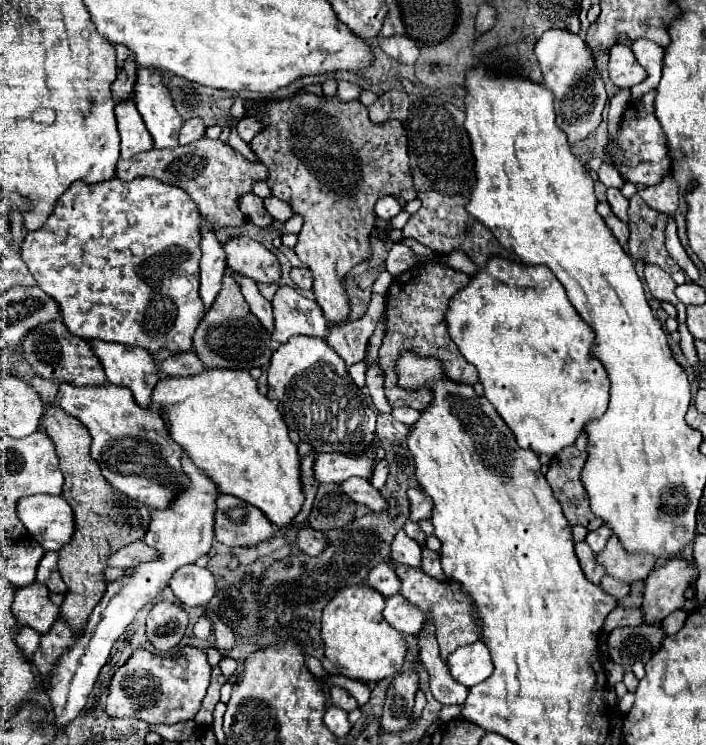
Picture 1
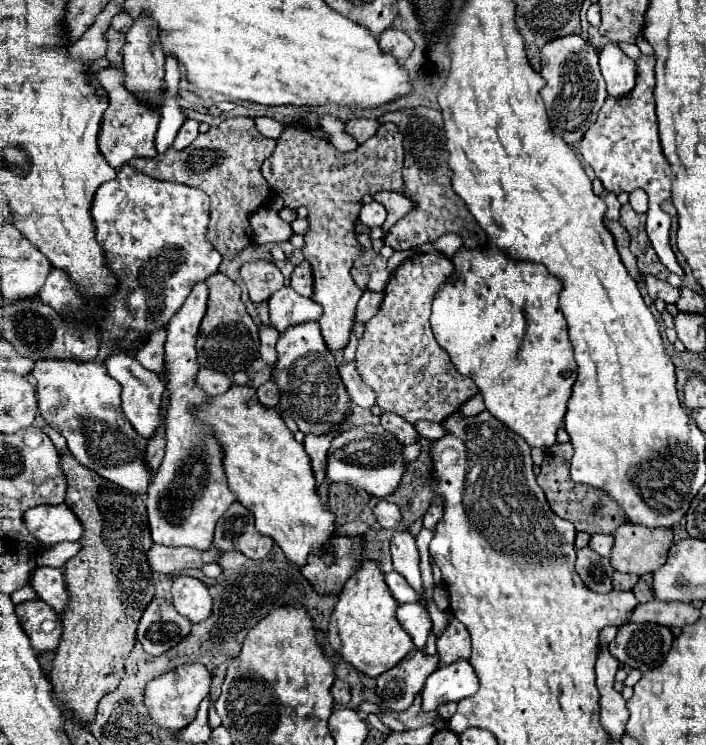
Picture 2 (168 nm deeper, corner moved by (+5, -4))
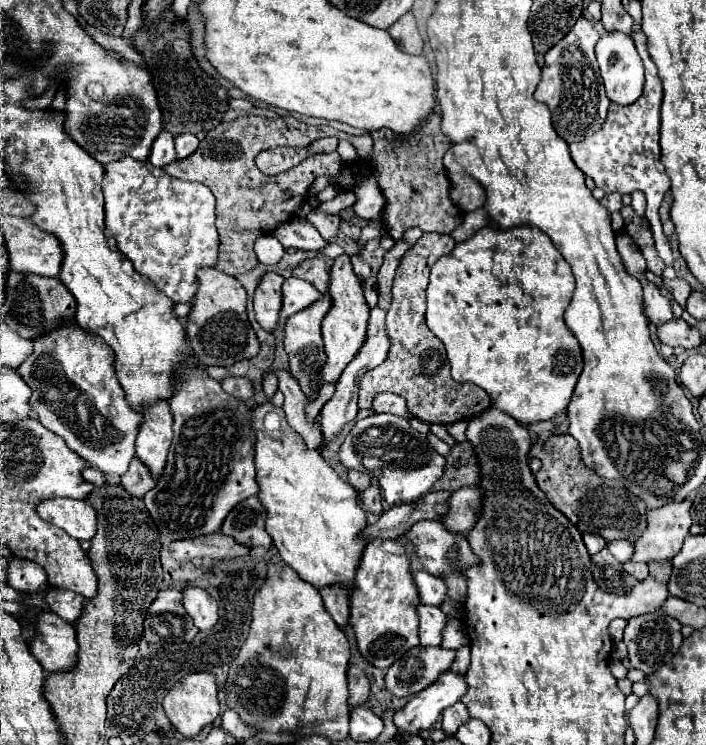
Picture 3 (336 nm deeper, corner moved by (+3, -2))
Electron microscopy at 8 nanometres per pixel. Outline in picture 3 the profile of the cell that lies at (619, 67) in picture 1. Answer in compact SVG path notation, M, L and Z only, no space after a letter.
M622 31L604 33L596 45L596 59L598 59L598 67L600 67L600 75L602 75L608 99L618 105L636 103L644 87L644 67L642 67L642 61L640 61L640 55L636 51L632 37Z

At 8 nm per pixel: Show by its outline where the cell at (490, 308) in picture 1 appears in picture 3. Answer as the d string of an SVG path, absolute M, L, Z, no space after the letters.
M518 225L512 227L508 231L500 231L494 227L484 227L480 231L476 231L468 241L456 243L454 251L444 255L442 259L438 259L438 263L432 267L430 273L430 283L428 283L428 309L426 309L426 325L428 329L444 343L446 347L446 355L452 367L452 379L454 381L466 381L466 383L474 383L478 387L482 387L490 397L492 397L492 405L504 413L508 413L510 417L514 417L520 423L538 423L538 421L548 421L554 419L556 415L564 413L574 385L582 373L582 349L578 339L570 333L570 329L564 323L564 309L570 303L570 295L574 291L574 277L570 271L570 265L562 259L562 255L558 255L554 243L550 243L550 237L546 237L538 227L530 227L530 225Z

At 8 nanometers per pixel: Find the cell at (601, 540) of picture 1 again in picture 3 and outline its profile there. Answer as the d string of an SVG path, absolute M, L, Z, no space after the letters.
M618 541L618 543L608 543L608 549L612 551L612 555L620 561L626 563L632 559L634 555L634 545L630 541Z

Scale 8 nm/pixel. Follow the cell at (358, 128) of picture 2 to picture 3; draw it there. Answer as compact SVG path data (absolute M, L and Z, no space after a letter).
M238 117L230 123L218 125L214 131L206 135L206 139L200 143L198 151L190 155L190 159L180 159L164 167L164 171L172 177L184 179L184 181L196 181L206 185L212 195L216 197L218 203L218 213L216 213L216 229L218 229L218 263L216 269L230 273L230 275L240 275L248 273L258 265L258 259L252 251L254 241L262 235L270 235L280 223L292 221L296 217L296 211L300 209L300 199L302 203L308 197L308 191L314 183L316 177L338 177L342 173L344 161L338 153L316 153L306 157L298 167L276 175L268 177L260 173L256 167L254 159L260 151L280 147L280 145L292 145L292 147L308 147L320 137L338 137L346 139L354 145L356 153L360 159L370 161L372 155L372 137L368 133L354 137L340 133L328 125L304 125L296 121L294 117L276 117L276 119L266 119L266 117Z

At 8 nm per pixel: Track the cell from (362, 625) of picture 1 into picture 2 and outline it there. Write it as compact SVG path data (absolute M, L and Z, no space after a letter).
M364 561L364 565L338 593L328 629L334 629L340 637L340 657L368 677L378 677L392 669L414 649L412 639L404 629L400 629L400 623L394 617L396 605L398 603L384 585L384 573L378 569L378 565L372 565L372 561Z

